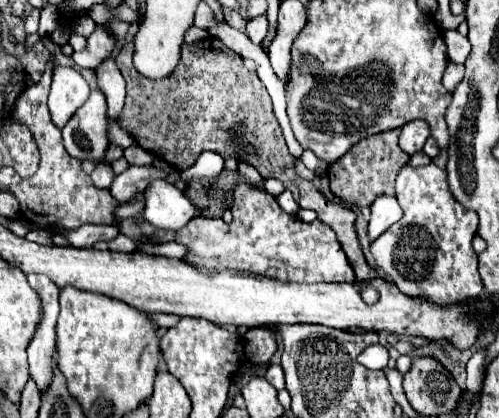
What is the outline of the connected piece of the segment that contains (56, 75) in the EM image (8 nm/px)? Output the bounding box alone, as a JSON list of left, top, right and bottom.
[48,65,88,127]

